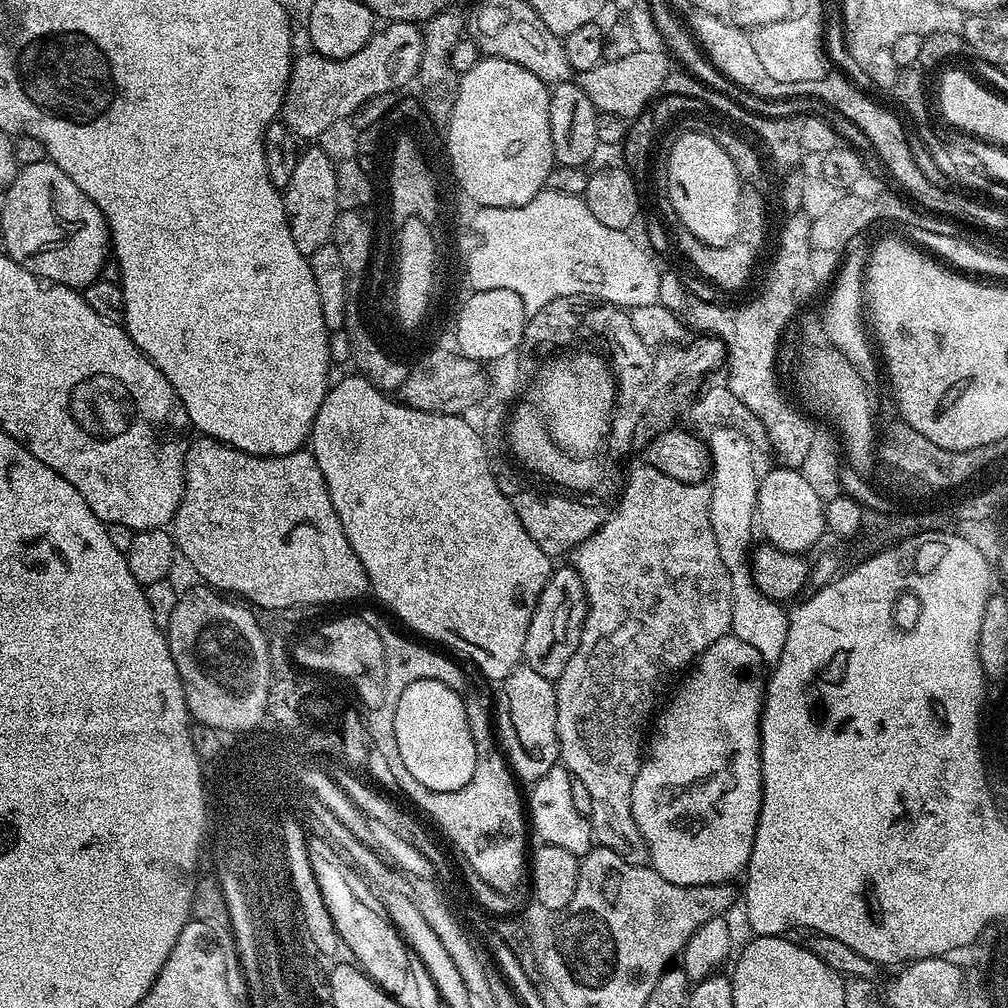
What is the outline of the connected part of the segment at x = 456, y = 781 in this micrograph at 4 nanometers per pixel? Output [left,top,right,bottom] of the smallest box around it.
[394,680,475,792]

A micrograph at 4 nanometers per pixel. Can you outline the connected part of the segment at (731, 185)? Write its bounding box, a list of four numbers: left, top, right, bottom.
[666,132,741,246]

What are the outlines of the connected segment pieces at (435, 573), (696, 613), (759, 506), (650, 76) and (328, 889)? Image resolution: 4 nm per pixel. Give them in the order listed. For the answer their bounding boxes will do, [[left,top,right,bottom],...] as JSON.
[[310,374,554,682],[555,464,732,866],[756,467,825,554],[576,48,672,120],[307,834,410,1001]]

